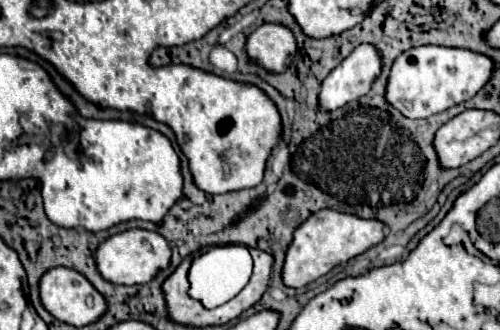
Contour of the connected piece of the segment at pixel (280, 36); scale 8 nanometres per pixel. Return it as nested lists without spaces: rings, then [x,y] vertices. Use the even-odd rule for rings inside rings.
[[[264,23],[248,37],[246,43],[250,59],[274,73],[282,73],[290,67],[296,49],[294,33],[280,23]]]

